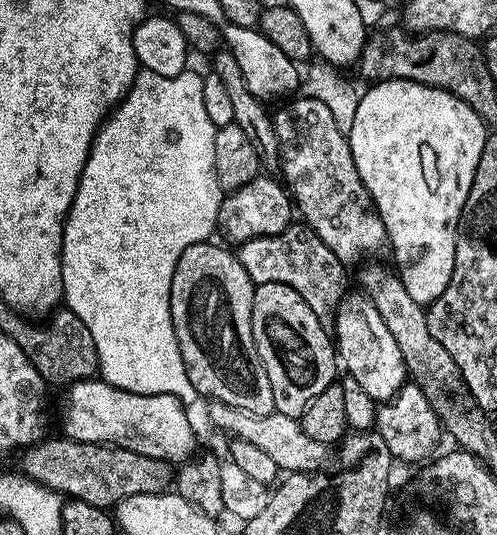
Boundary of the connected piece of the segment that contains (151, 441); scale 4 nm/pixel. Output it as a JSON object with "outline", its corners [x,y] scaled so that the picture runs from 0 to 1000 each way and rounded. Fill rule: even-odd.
{"outline":[[[187,705],[143,718],[129,738],[127,819],[159,828],[215,828],[221,836],[262,839],[286,854],[332,858],[360,869],[396,849],[394,806],[378,793],[372,755],[346,738],[288,738],[237,727]]]}

